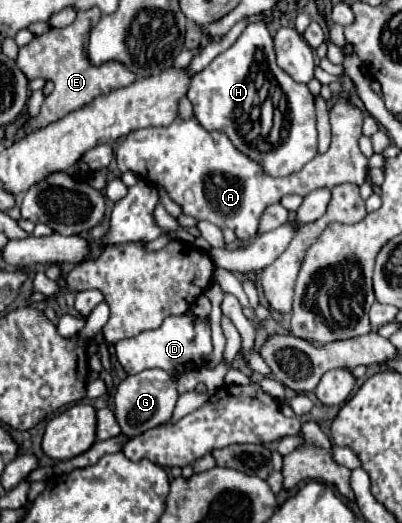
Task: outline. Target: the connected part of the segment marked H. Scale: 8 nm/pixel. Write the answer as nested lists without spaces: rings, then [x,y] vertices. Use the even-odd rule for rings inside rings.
[[[251,23],[241,37],[221,55],[217,55],[209,67],[195,73],[187,91],[193,103],[195,119],[207,131],[225,133],[231,143],[249,159],[259,163],[271,177],[287,177],[317,155],[317,119],[315,103],[309,87],[297,83],[275,61],[273,37],[265,23]],[[273,93],[273,129],[265,137],[261,135],[261,105]]]

